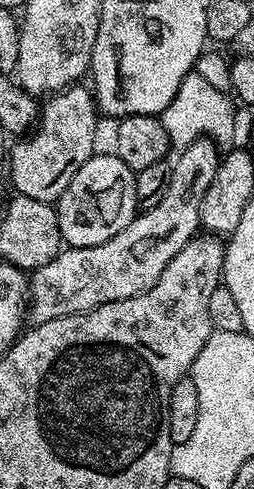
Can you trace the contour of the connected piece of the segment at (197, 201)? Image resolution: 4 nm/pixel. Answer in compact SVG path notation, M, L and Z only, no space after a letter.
M208 138L194 141L179 154L181 156L172 164L170 190L166 190L158 206L143 209L126 227L118 230L114 238L89 248L65 247L50 262L46 262L46 266L31 273L30 303L26 308L26 316L33 325L86 310L94 310L106 302L118 302L122 298L137 296L150 290L150 286L158 282L162 270L170 266L170 258L174 258L174 254L178 254L178 250L182 250L182 246L186 246L186 242L190 242L192 237L197 235L201 227L200 204L204 201L206 190L210 190L210 182L214 182L214 174L222 159L221 150Z

